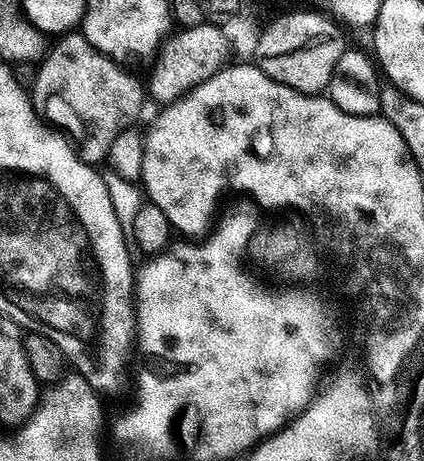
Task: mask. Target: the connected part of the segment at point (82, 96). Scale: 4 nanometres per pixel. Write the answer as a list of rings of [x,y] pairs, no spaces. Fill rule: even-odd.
[[[70,31],[64,35],[58,36],[57,41],[48,46],[45,50],[45,56],[41,58],[39,64],[36,66],[35,72],[32,74],[31,78],[31,96],[33,98],[33,107],[37,110],[38,114],[54,130],[60,131],[72,144],[75,146],[78,155],[82,157],[85,161],[90,163],[98,163],[97,161],[104,162],[108,158],[109,152],[111,151],[111,142],[118,137],[119,131],[130,128],[134,124],[133,121],[141,113],[141,93],[143,97],[143,85],[136,81],[131,74],[128,73],[128,68],[122,67],[118,62],[111,60],[107,55],[103,55],[98,51],[95,46],[90,43],[88,39],[85,38],[84,32],[81,31]]]

